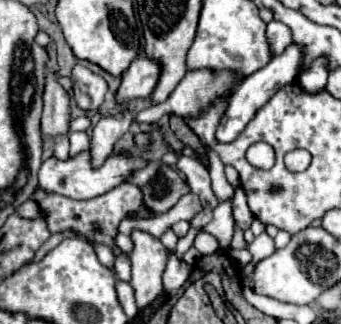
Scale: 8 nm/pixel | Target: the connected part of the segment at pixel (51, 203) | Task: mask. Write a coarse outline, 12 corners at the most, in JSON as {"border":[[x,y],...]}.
{"border":[[128,182],[78,202],[36,192],[50,232],[76,230],[116,248],[116,226],[144,210]]}

